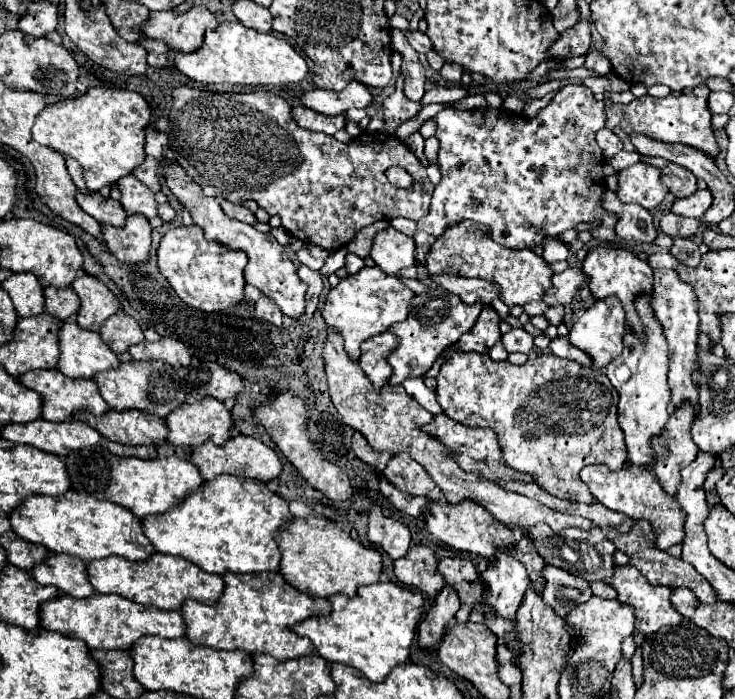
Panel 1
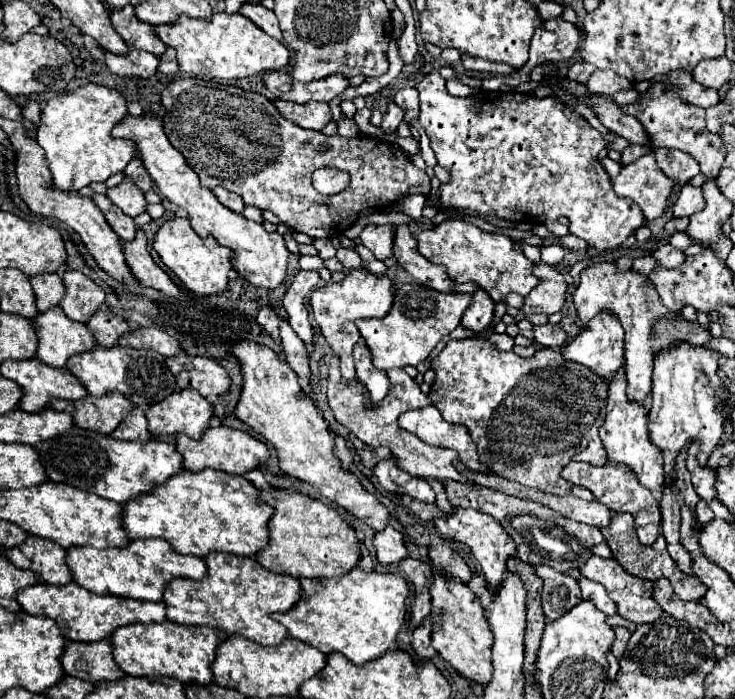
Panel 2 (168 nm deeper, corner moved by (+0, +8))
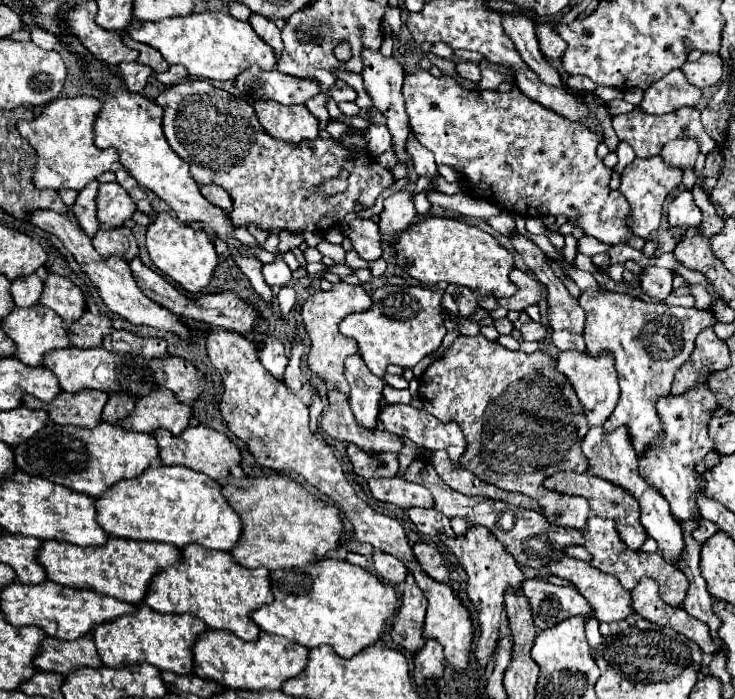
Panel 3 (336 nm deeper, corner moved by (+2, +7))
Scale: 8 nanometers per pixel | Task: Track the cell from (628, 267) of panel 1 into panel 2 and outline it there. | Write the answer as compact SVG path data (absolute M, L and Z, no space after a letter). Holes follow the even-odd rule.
M596 262L582 270L580 284L574 292L574 306L576 306L580 322L584 326L588 324L590 318L594 318L602 310L612 310L618 316L620 324L626 330L626 338L624 338L624 342L626 342L626 378L628 378L626 392L628 392L630 400L636 400L636 402L646 402L646 398L650 396L652 366L654 366L656 350L664 350L664 348L670 348L680 342L690 342L694 346L700 346L700 344L706 344L712 340L712 334L706 328L702 328L700 324L692 324L686 320L668 322L670 312L662 304L658 290L654 290L654 284L650 282L650 278L640 272L634 272L634 270L622 272L616 262ZM652 326L658 332L656 338L650 336Z

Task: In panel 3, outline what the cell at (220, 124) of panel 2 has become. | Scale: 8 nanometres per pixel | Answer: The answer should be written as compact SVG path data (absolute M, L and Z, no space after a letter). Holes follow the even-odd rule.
M190 79L174 87L168 87L156 97L156 103L164 109L162 129L168 139L168 145L190 165L190 173L196 179L196 183L200 185L216 183L222 189L226 189L228 195L232 197L232 211L228 215L234 227L256 225L262 231L272 231L278 227L292 233L304 233L304 231L322 233L326 229L332 229L336 221L342 219L346 213L374 207L376 197L394 183L392 173L380 167L370 155L350 161L348 151L344 151L344 147L336 139L316 137L312 141L302 141L300 147L290 147L288 143L270 137L260 127L256 113L246 99L234 97L210 85L208 81ZM342 169L350 173L346 191L336 195L326 195L324 191L320 191L320 183L338 177Z

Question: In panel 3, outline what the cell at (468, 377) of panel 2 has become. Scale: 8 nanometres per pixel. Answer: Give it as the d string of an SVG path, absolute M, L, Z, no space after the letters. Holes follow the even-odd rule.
M484 335L454 339L444 357L436 359L420 377L420 401L424 409L438 421L454 421L466 437L466 451L460 455L460 467L472 471L478 479L492 483L504 491L518 491L534 499L542 509L540 513L558 527L584 531L590 517L588 501L582 497L568 497L542 487L542 481L560 469L584 473L588 461L582 455L580 443L588 431L584 409L564 375L556 371L556 361L544 351L532 355L524 351L510 351L498 341L488 341Z

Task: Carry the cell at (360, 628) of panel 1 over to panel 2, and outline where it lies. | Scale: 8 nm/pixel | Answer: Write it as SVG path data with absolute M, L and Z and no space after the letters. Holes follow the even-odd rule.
M354 568L342 578L300 578L300 582L302 600L292 606L292 610L272 616L286 626L290 636L324 654L342 652L348 660L360 666L394 648L398 632L406 624L408 600L412 596L410 586L402 576Z

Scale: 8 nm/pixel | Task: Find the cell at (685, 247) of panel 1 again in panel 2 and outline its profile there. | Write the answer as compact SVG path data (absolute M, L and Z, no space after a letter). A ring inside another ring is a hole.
M662 242L656 250L654 250L654 258L658 260L658 264L660 266L672 266L672 268L676 268L678 264L682 264L684 260L686 260L686 254L680 250L680 248L676 248L676 246L672 246L672 244L668 244L668 242Z

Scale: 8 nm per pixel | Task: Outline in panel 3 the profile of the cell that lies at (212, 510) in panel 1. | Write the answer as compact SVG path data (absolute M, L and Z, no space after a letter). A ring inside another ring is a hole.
M152 465L148 471L140 473L132 479L122 479L116 487L104 491L104 495L96 497L96 521L110 537L124 537L134 541L164 541L176 547L184 547L188 543L198 543L206 549L230 551L240 539L240 517L224 499L220 485L204 473L198 473L188 467L166 467Z

